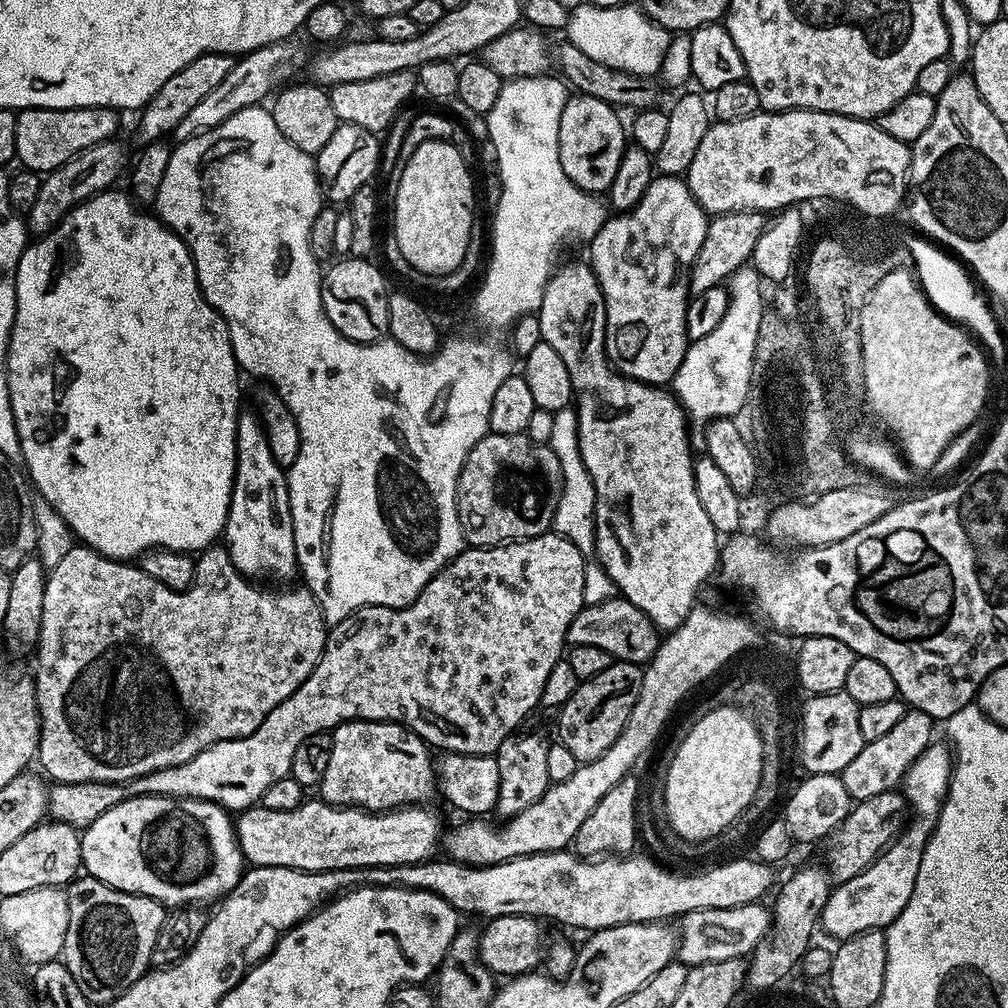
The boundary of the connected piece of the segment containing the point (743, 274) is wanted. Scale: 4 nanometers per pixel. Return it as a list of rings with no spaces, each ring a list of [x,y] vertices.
[[[751,266],[733,272],[726,284],[730,293],[728,313],[722,318],[722,322],[718,322],[718,326],[714,326],[714,330],[710,330],[710,334],[706,334],[706,338],[689,343],[682,366],[670,382],[671,391],[689,417],[701,416],[704,422],[711,422],[739,417],[739,412],[743,410],[744,403],[748,400],[748,391],[752,388],[752,371],[758,368],[755,343],[758,340],[758,326],[766,309],[766,303],[758,292],[760,277],[760,273]]]

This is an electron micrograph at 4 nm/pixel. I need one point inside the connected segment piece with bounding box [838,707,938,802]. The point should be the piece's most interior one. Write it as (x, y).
(880, 767)

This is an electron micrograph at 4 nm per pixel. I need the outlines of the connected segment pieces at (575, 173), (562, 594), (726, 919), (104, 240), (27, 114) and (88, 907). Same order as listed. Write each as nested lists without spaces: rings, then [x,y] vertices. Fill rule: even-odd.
[[[569,95],[566,106],[562,110],[562,118],[558,126],[558,158],[562,162],[562,170],[574,186],[578,186],[584,192],[593,194],[607,193],[608,187],[614,182],[614,174],[618,174],[618,162],[622,158],[626,147],[626,128],[620,125],[621,113],[615,107],[598,98]]]
[[[549,530],[540,536],[535,536],[529,540],[514,540],[506,544],[498,544],[490,548],[477,548],[475,546],[465,547],[447,566],[422,590],[422,594],[413,604],[408,604],[405,608],[387,608],[386,606],[366,606],[359,608],[354,614],[342,618],[342,622],[331,625],[327,629],[326,639],[324,641],[324,652],[318,658],[311,674],[290,694],[290,698],[283,700],[274,710],[270,710],[268,717],[254,730],[249,736],[242,737],[241,740],[223,740],[190,758],[181,764],[175,764],[162,770],[154,770],[145,776],[139,776],[133,780],[128,780],[124,784],[103,784],[102,782],[82,782],[81,784],[58,784],[53,783],[48,789],[48,811],[47,815],[55,823],[69,824],[74,829],[83,830],[89,824],[94,822],[106,810],[118,806],[124,800],[129,800],[132,796],[173,796],[175,800],[205,800],[214,802],[219,808],[223,808],[232,814],[239,814],[245,808],[251,808],[260,804],[262,794],[266,794],[269,786],[274,786],[282,778],[290,774],[290,762],[294,762],[294,753],[298,751],[301,742],[306,742],[319,732],[328,732],[337,728],[340,724],[345,724],[347,720],[387,720],[393,724],[403,724],[405,728],[412,732],[417,732],[421,740],[433,749],[444,748],[445,753],[460,752],[463,756],[490,756],[502,746],[506,737],[513,735],[521,727],[520,723],[531,714],[536,708],[536,703],[544,696],[544,687],[548,684],[548,679],[552,676],[552,671],[556,668],[556,663],[561,663],[562,657],[566,652],[567,631],[570,624],[584,607],[584,566],[586,558],[574,546],[572,540]]]
[[[763,903],[743,904],[729,908],[694,910],[679,917],[678,959],[686,965],[722,962],[751,957],[753,950],[762,942],[772,924],[772,914]]]
[[[116,191],[97,192],[71,208],[58,226],[37,239],[40,240],[37,244],[29,243],[25,247],[16,267],[16,313],[12,333],[8,336],[8,393],[20,439],[22,464],[31,487],[50,502],[81,545],[121,562],[135,561],[153,550],[199,554],[223,537],[230,510],[236,469],[236,420],[242,411],[241,373],[232,353],[228,324],[202,294],[192,251],[163,220],[155,215],[147,216],[144,213],[147,211],[141,210],[127,191]]]
[[[22,108],[16,112],[16,143],[15,159],[21,160],[23,167],[29,172],[47,174],[62,166],[70,158],[74,158],[82,150],[94,146],[103,140],[113,139],[117,135],[116,127],[120,120],[117,109],[114,108]]]
[[[87,874],[73,880],[67,885],[66,891],[70,922],[66,926],[63,964],[69,968],[74,981],[92,1006],[106,1006],[149,971],[154,942],[158,938],[158,930],[162,930],[162,922],[166,915],[165,905],[145,896],[136,896],[132,892],[119,892],[118,889],[111,888],[109,884],[103,884]]]

